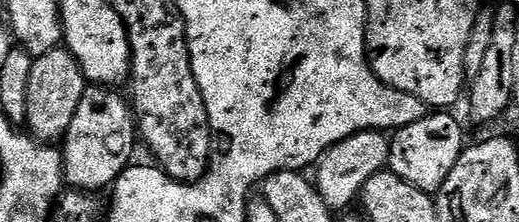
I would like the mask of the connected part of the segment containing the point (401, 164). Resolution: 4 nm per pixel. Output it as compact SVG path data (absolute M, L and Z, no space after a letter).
M429 112L423 120L415 120L415 124L407 124L392 135L388 169L407 184L433 196L441 189L443 180L451 176L451 168L455 168L466 145L467 139L460 124L449 112Z

